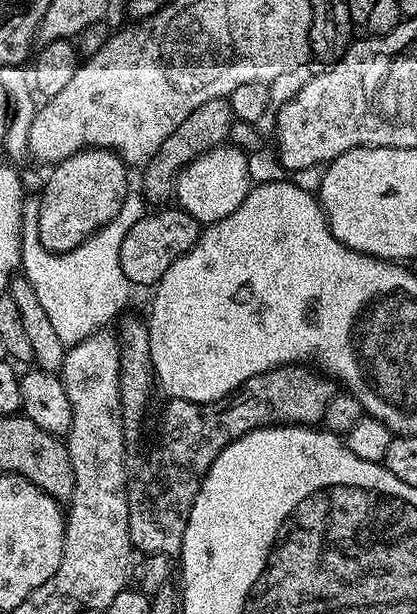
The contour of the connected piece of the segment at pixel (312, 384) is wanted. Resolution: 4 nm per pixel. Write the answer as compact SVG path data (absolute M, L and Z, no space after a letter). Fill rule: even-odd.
M301 363L299 365L280 365L276 369L254 375L250 379L246 379L246 383L242 383L238 386L230 396L224 397L220 401L211 401L203 405L202 403L190 403L189 401L169 400L167 402L168 406L164 409L164 414L160 417L160 438L156 441L156 450L149 455L148 461L142 462L137 469L134 469L134 479L128 482L128 530L130 531L133 550L140 552L141 549L141 554L144 555L154 553L167 555L179 554L180 548L182 547L184 532L186 531L186 523L188 522L188 512L192 510L192 504L198 495L200 484L204 482L204 477L208 473L208 469L214 463L214 459L218 459L220 452L230 443L234 443L239 437L244 437L247 433L253 433L255 429L271 429L274 425L319 426L326 415L326 403L330 403L330 399L333 395L334 382L332 378L325 375L323 372L317 371L315 368L309 367L307 364Z

